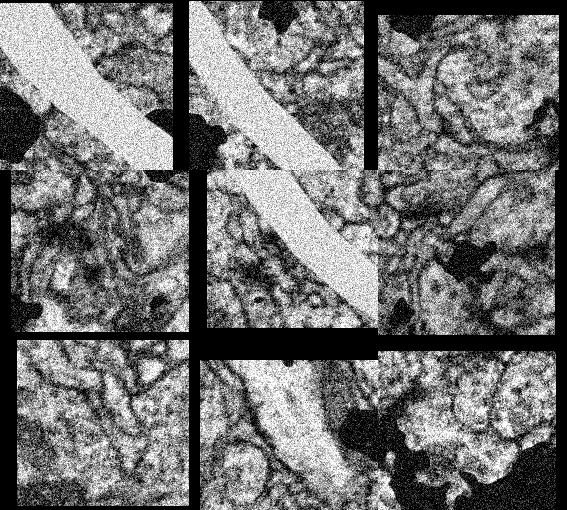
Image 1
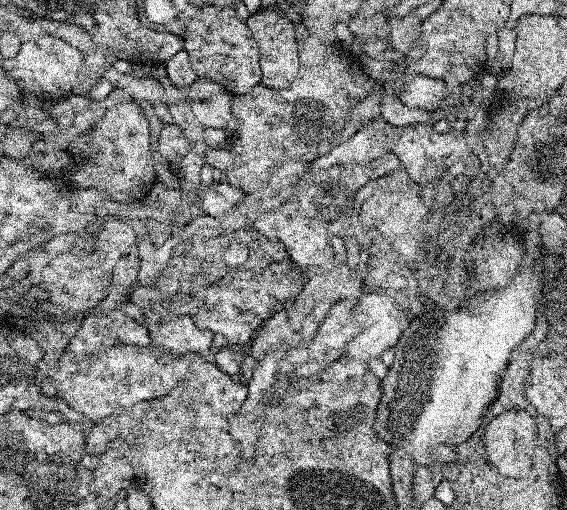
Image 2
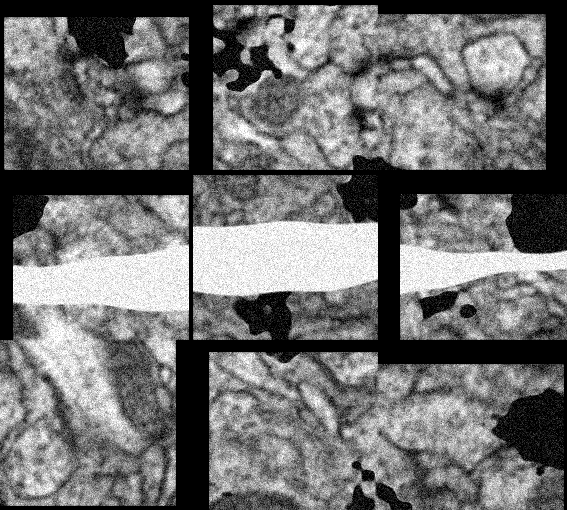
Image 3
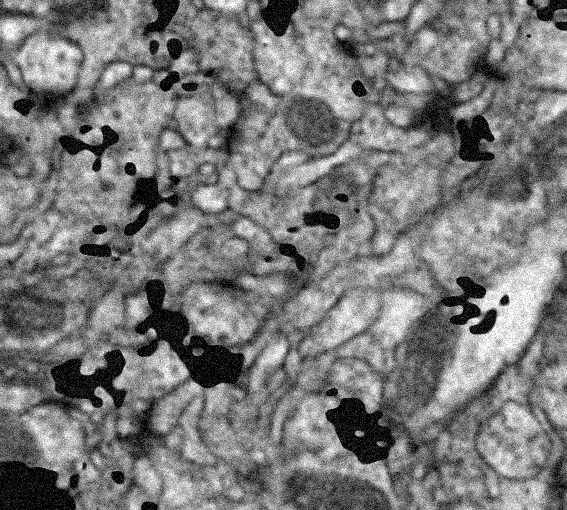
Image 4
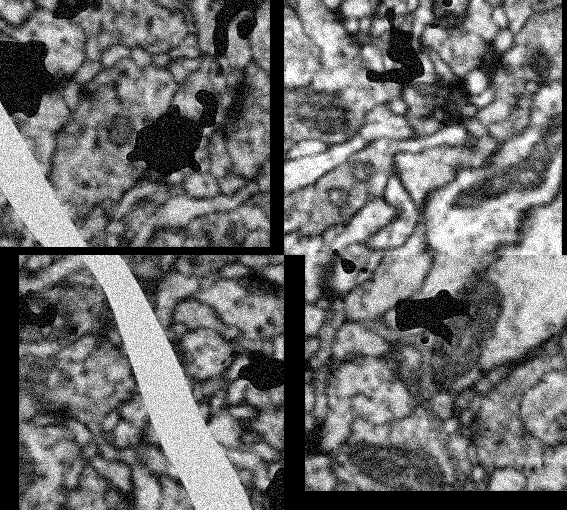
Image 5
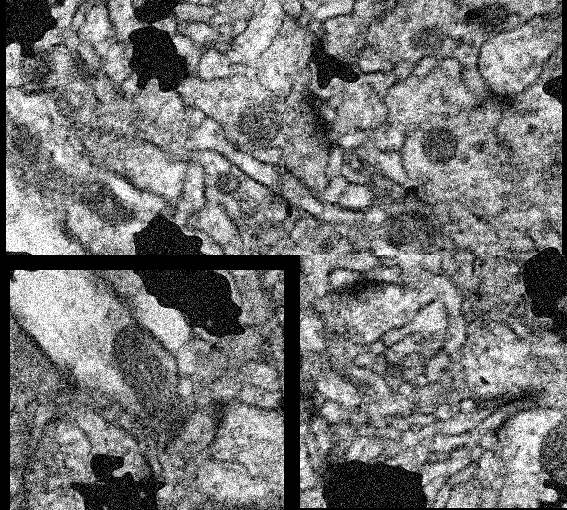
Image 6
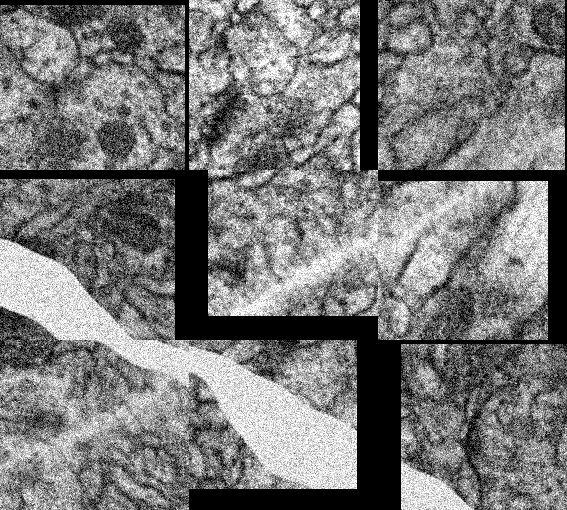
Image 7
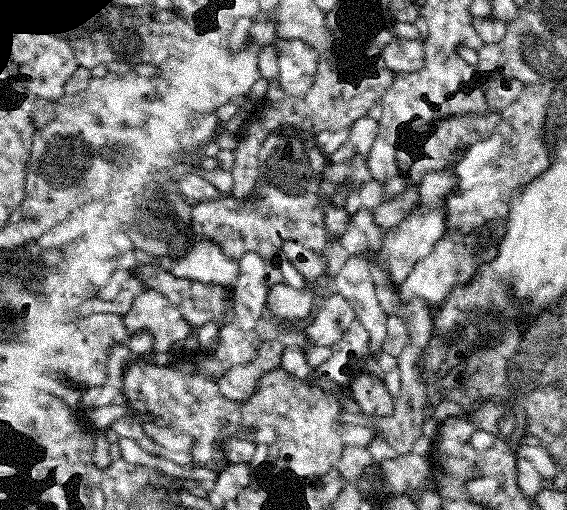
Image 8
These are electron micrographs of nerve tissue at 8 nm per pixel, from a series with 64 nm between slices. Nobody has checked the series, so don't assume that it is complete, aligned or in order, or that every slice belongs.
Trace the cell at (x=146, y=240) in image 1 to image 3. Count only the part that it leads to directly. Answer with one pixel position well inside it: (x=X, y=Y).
(x=173, y=199)

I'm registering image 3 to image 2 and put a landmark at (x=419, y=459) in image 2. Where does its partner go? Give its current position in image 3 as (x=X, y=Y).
(x=134, y=468)

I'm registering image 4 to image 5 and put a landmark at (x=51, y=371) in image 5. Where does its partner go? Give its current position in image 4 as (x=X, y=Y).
(x=49, y=362)

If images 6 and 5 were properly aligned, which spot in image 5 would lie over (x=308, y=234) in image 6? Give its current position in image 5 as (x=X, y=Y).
(x=249, y=221)

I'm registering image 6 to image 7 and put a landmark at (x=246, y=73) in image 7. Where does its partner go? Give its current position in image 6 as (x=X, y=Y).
(x=292, y=78)

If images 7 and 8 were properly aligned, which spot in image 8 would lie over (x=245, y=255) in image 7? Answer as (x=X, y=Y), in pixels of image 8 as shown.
(x=237, y=272)

